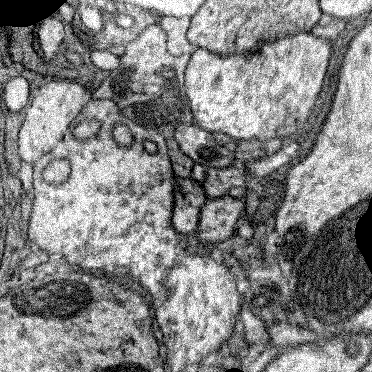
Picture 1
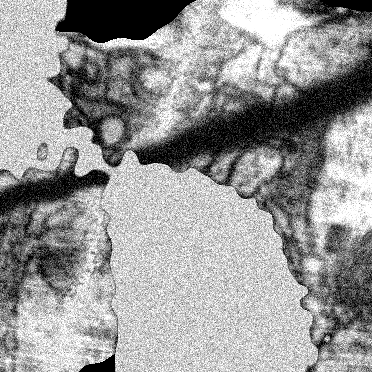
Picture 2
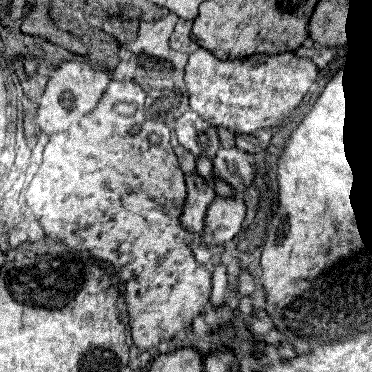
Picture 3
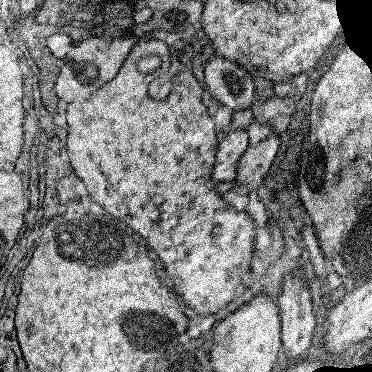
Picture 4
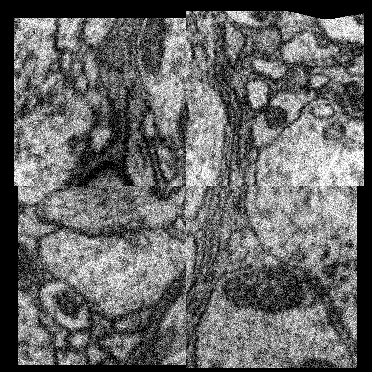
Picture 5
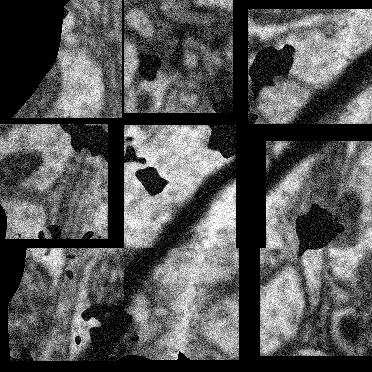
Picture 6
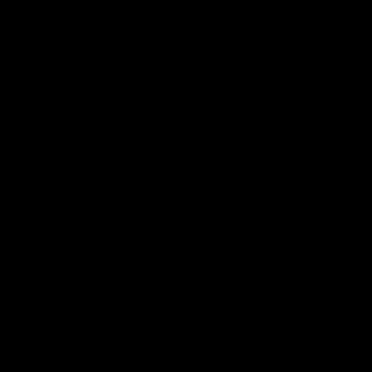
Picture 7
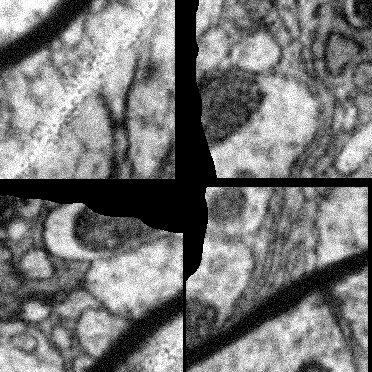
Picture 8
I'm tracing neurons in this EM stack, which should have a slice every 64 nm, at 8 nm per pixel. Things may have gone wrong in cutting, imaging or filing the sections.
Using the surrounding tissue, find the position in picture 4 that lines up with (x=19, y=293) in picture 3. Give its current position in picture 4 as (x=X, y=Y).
(x=65, y=244)

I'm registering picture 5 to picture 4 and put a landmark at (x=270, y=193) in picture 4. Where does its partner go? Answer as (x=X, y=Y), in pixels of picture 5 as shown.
(x=110, y=67)

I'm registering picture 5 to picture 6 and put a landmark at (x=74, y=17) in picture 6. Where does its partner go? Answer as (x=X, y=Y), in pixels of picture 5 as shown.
(x=191, y=49)

